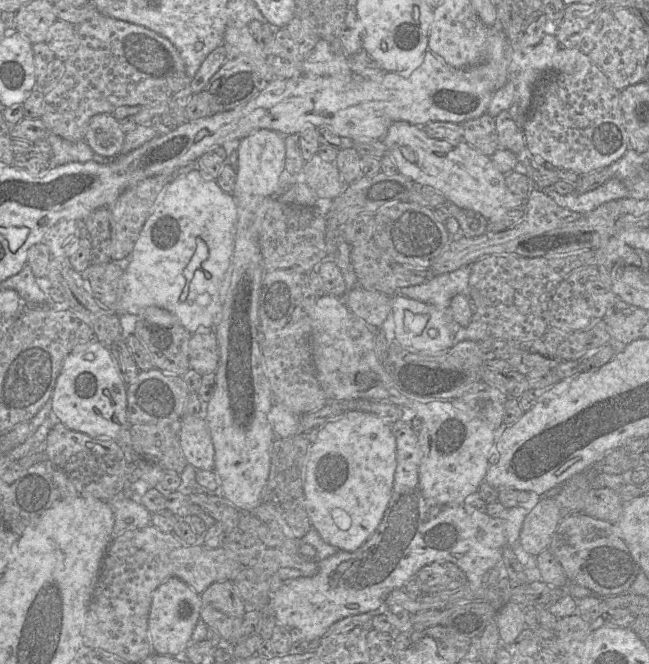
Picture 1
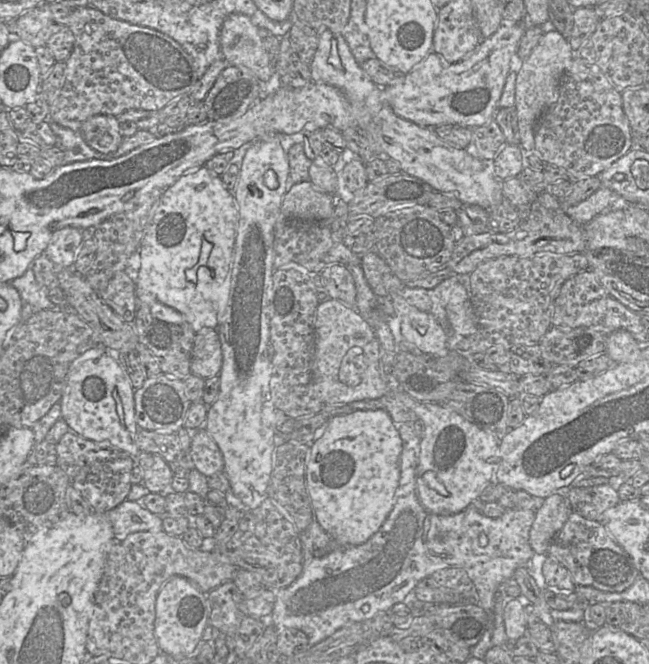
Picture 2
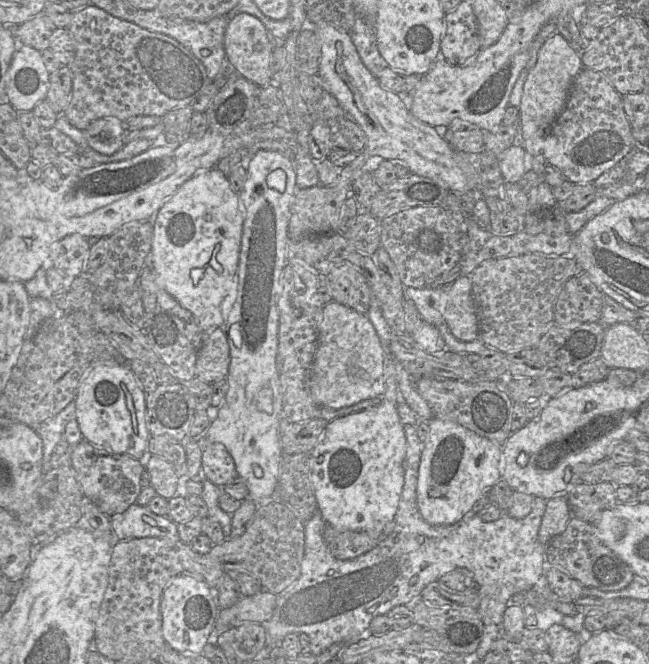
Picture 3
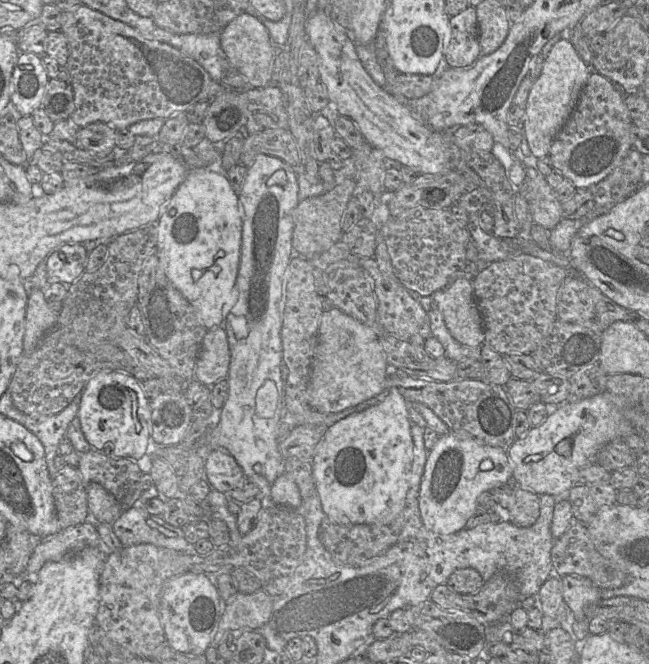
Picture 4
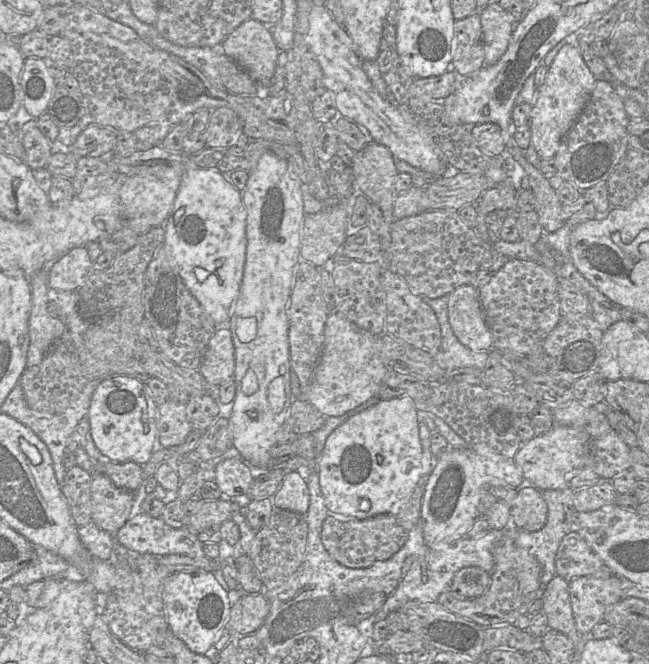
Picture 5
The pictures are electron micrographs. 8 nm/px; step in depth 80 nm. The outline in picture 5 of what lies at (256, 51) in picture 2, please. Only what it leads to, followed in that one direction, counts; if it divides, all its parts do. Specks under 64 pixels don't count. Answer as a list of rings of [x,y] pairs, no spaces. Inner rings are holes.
[[[250,18],[229,34],[221,46],[224,54],[244,69],[260,90],[268,87],[280,50],[266,25]]]

